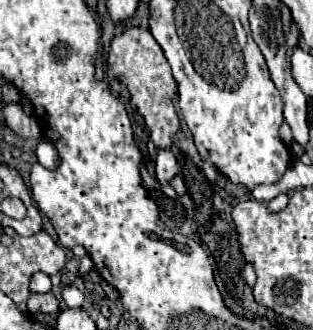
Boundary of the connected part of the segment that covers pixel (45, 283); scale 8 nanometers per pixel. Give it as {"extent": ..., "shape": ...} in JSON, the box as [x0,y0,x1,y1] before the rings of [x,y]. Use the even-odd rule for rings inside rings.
{"extent":[31,273,51,293],"shape":[[[35,273],[31,277],[31,291],[33,293],[49,293],[51,291],[51,279],[45,273]]]}

